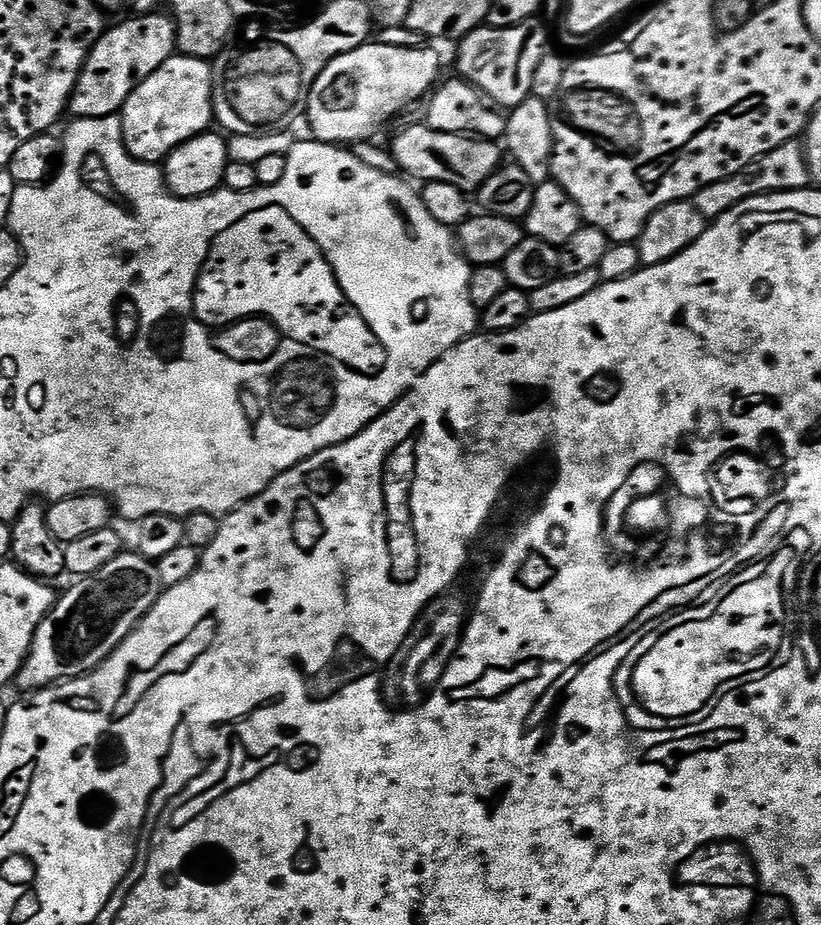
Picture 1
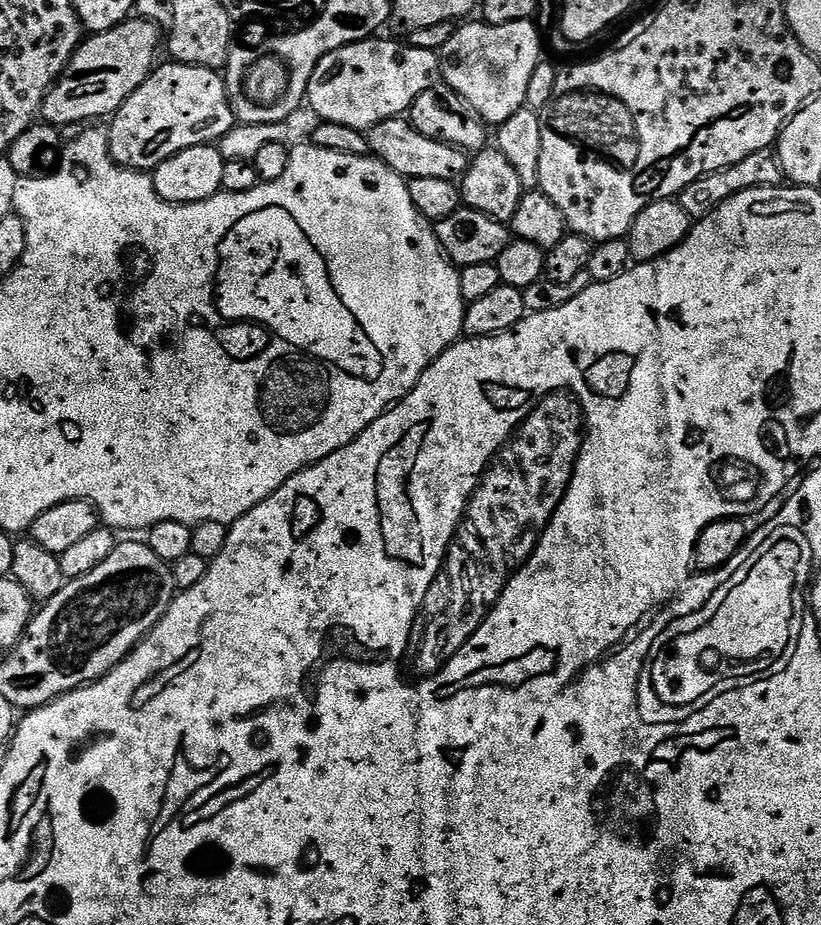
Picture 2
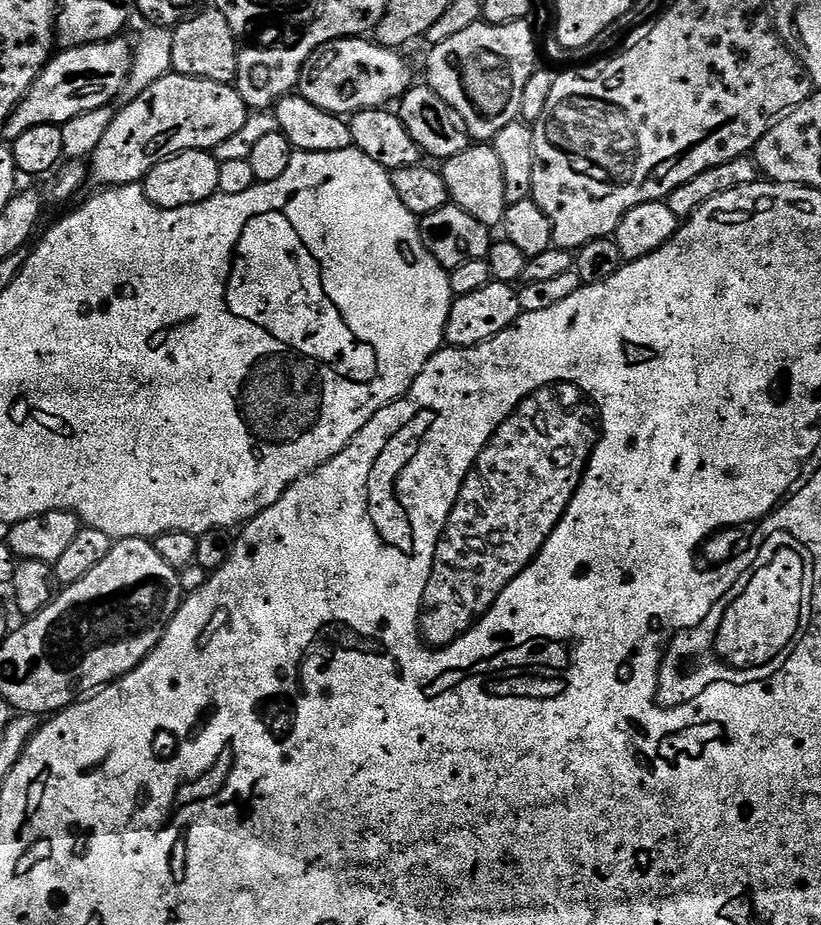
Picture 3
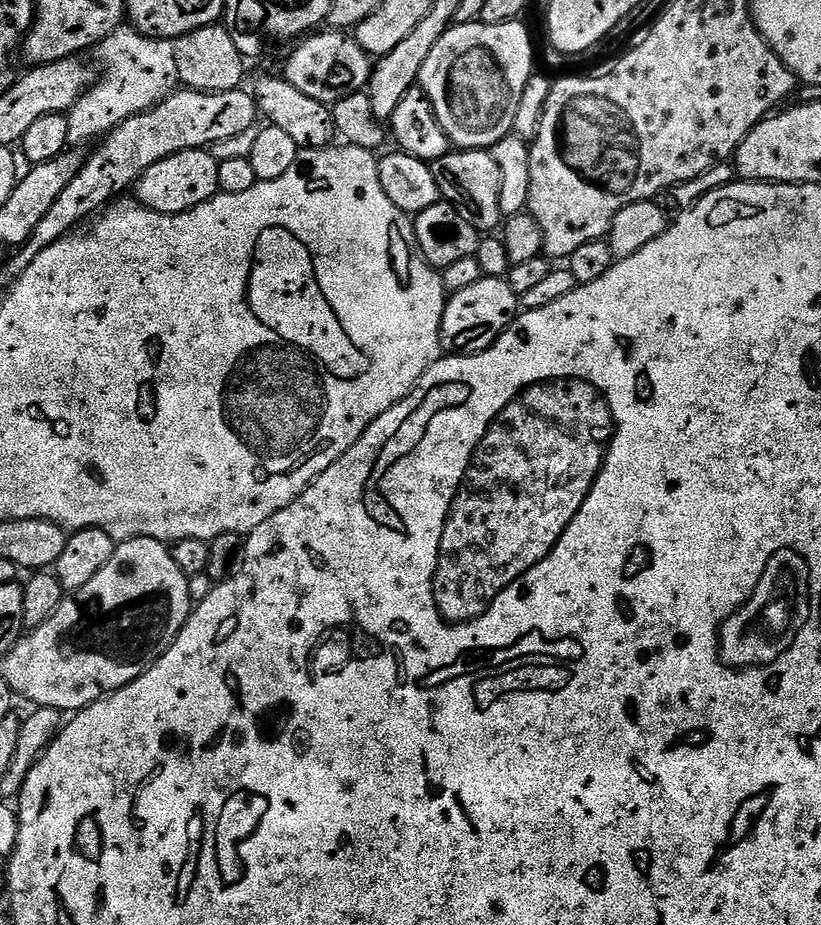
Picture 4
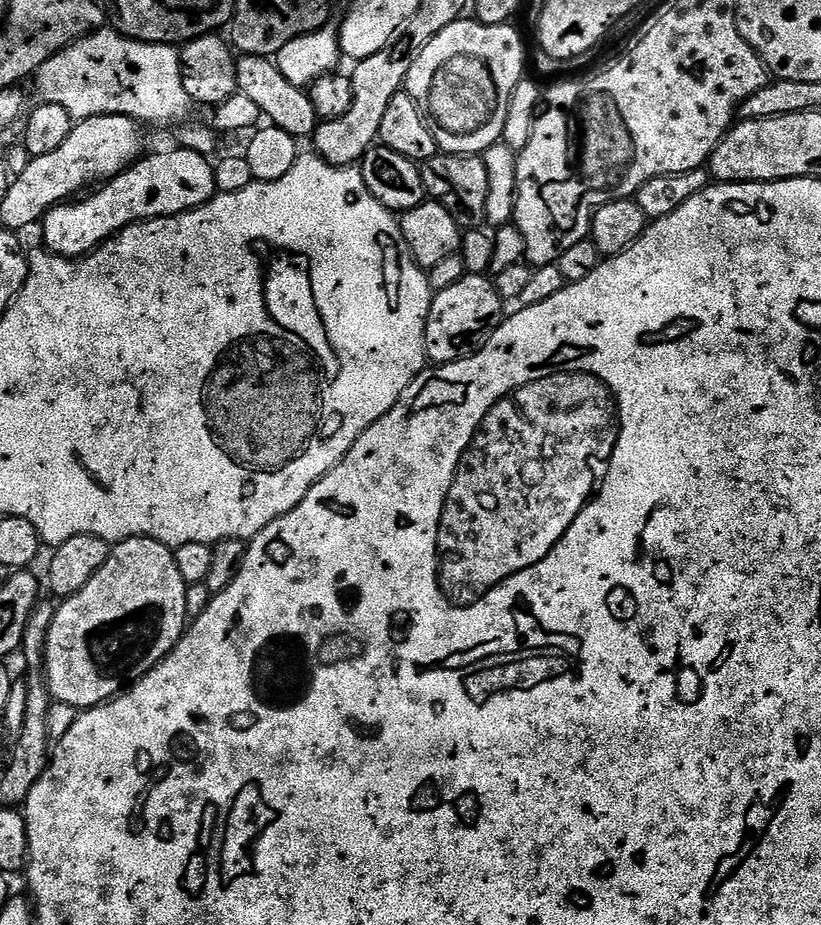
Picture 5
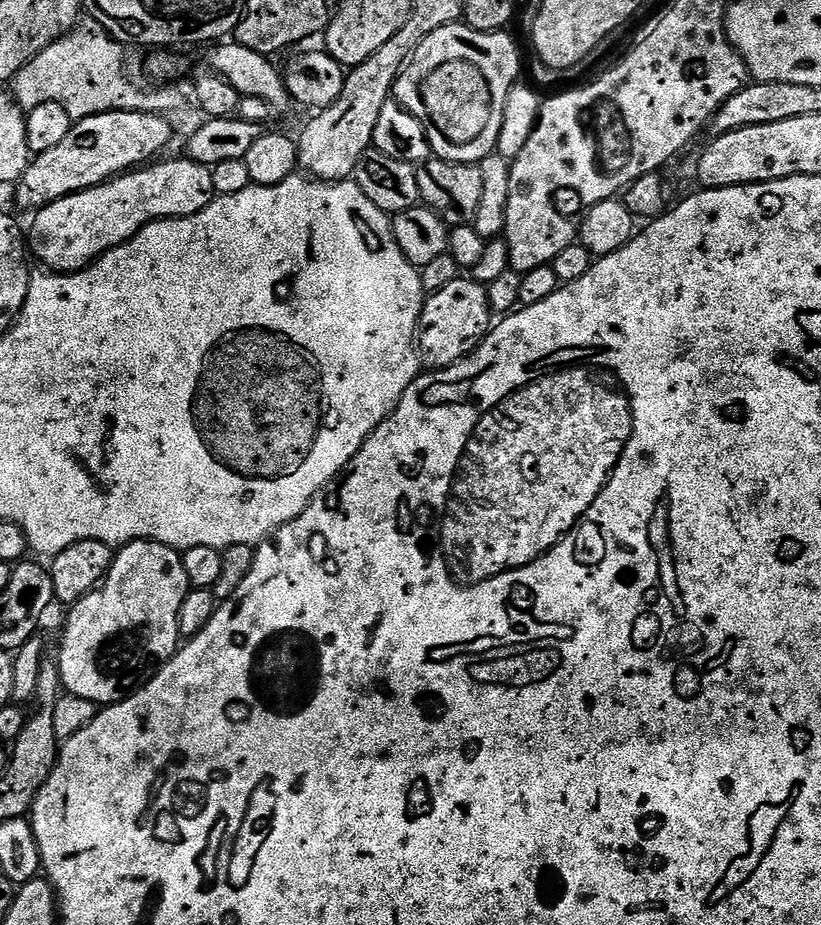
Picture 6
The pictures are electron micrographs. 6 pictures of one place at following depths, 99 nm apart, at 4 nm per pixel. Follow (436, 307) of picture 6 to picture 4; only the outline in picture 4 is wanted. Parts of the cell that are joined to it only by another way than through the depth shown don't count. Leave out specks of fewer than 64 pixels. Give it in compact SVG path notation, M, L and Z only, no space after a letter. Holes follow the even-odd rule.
M486 276L474 282L474 286L466 286L466 290L458 290L447 297L440 326L440 346L445 353L473 356L475 352L485 352L503 332L511 326L521 311L520 297L510 290L507 279L499 276Z

